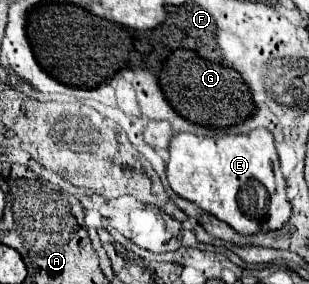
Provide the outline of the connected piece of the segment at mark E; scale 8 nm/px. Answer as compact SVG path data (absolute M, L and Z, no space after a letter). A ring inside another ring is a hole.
M266 128L222 136L218 140L180 132L170 138L168 152L166 178L170 188L180 198L224 220L236 232L254 234L260 230L274 230L288 222L290 202L286 200L286 182L280 172L274 136Z

